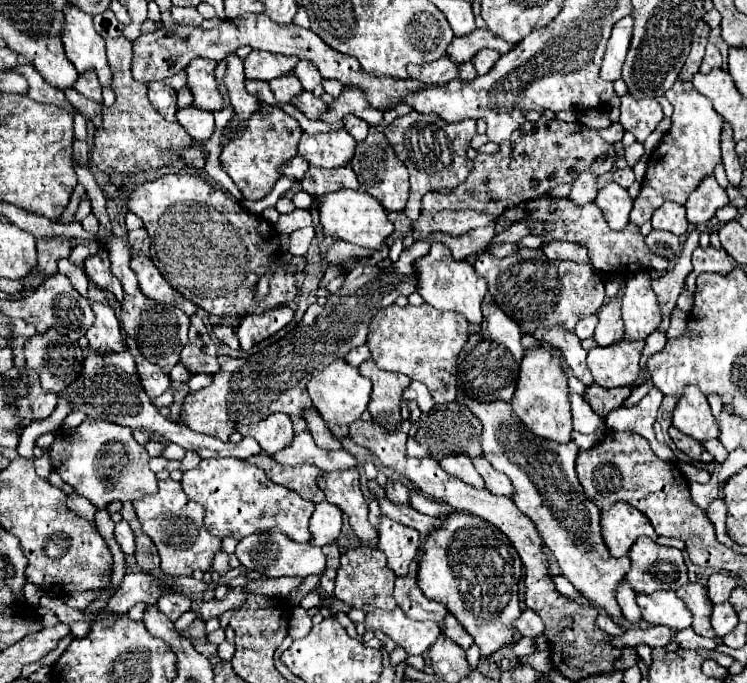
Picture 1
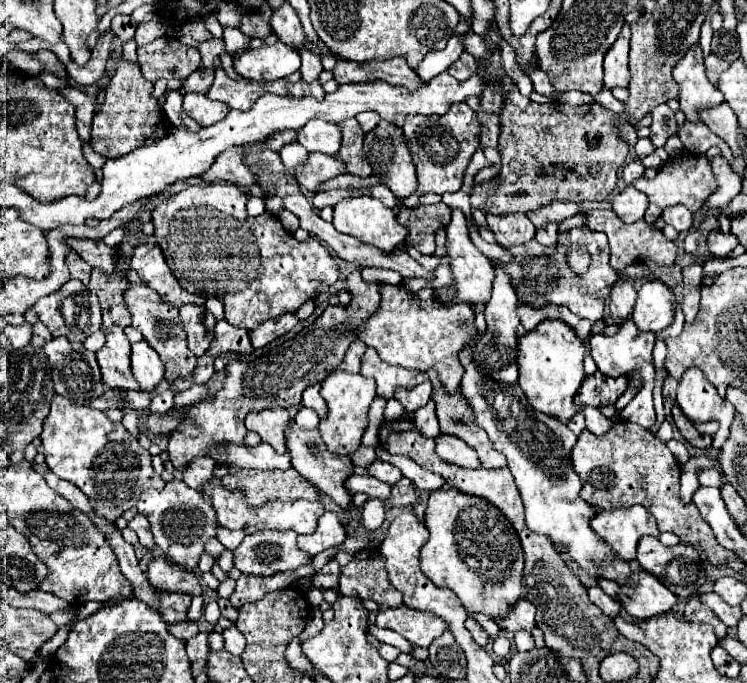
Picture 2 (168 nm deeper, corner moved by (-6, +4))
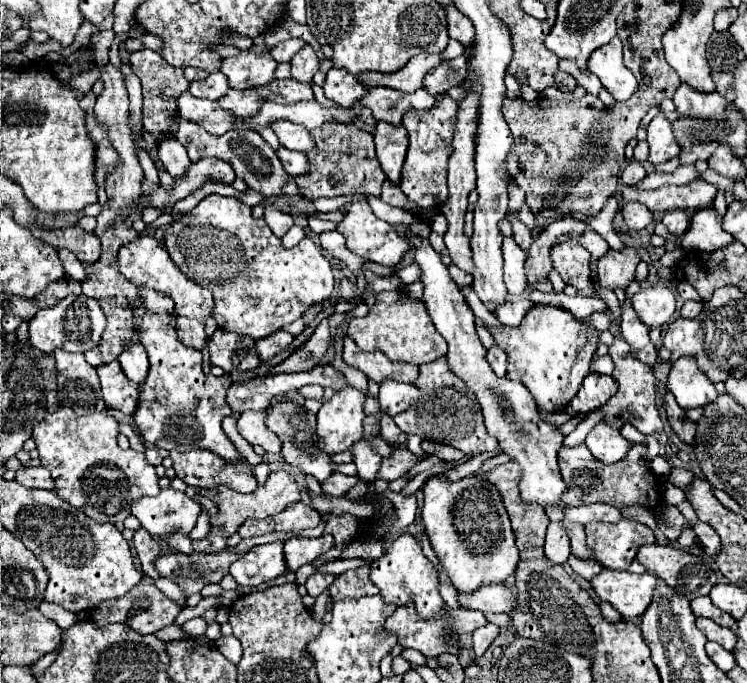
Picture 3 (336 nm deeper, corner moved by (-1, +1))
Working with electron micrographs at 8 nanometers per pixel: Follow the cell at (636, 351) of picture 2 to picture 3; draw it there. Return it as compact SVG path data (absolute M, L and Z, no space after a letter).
M626 299L626 303L622 305L622 321L620 321L620 333L624 335L624 339L630 345L630 351L636 359L644 361L646 365L654 365L656 363L656 347L650 341L648 335L648 327L642 325L642 321L638 319L638 315L634 313L630 301Z

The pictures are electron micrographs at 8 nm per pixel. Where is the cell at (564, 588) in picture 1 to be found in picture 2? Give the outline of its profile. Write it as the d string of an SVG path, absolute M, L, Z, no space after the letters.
M599 586L589 588L589 598L601 608L603 614L607 614L607 616L611 616L611 618L619 616L619 612L621 612L621 604L619 604L617 600L613 600L611 596L607 596Z

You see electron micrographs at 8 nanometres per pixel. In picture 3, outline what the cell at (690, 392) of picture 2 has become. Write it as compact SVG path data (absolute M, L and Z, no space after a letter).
M682 357L672 365L668 375L668 391L676 397L682 409L696 409L716 401L718 391L708 377L696 367L692 357Z

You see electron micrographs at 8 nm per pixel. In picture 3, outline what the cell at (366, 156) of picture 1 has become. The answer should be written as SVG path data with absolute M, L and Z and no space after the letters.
M378 123L374 133L374 145L376 145L376 157L382 165L382 171L386 173L388 181L392 185L400 185L402 177L402 165L406 159L408 149L408 135L406 129L394 127L390 123Z

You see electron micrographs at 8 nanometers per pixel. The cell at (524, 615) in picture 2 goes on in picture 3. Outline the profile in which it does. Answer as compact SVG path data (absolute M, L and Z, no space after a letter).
M488 585L470 595L458 595L458 603L482 613L512 613L512 609L518 609L518 601L506 585Z

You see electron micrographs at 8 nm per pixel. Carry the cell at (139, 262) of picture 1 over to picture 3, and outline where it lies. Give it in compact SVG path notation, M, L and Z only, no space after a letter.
M142 235L136 241L124 245L118 253L118 263L122 267L122 275L126 279L130 279L134 285L146 285L150 289L166 293L176 303L176 315L196 319L196 321L204 321L204 319L212 317L212 311L214 311L212 291L204 289L204 287L192 283L188 277L184 277L184 273L172 263L170 255L166 253L164 245L158 239L154 239L150 235Z

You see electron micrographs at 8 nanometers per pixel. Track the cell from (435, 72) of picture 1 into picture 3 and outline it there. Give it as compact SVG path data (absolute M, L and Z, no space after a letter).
M330 69L324 81L324 93L328 99L338 101L340 105L348 107L358 101L368 91L366 85L360 85L356 75L350 75L346 69Z

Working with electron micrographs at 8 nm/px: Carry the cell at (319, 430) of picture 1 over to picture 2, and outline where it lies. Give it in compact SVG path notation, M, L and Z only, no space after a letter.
M313 384L303 392L303 406L313 408L319 414L319 418L325 418L327 402L321 398L321 384Z

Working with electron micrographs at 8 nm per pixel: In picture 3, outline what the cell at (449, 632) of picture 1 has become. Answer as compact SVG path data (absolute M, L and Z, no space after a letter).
M488 623L484 627L478 627L472 633L472 649L474 649L474 653L480 657L490 647L490 643L494 641L496 635L498 635L498 627L492 625L492 623Z

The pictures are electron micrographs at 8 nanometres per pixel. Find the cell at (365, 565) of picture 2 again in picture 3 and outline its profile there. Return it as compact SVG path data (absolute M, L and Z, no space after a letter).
M362 565L358 569L346 571L334 579L330 585L330 597L332 601L338 599L350 599L350 597L362 597L362 595L376 595L380 589L370 579L370 567Z

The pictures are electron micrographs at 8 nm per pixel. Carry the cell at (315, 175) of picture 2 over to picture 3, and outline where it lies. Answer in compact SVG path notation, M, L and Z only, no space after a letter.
M280 147L276 153L278 153L284 169L286 169L292 177L304 175L304 173L308 171L308 155L306 155L306 153L290 151L290 149L284 149L284 147Z

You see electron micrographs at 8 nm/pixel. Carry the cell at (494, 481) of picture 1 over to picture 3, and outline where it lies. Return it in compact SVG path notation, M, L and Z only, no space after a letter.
M446 357L420 365L420 375L414 385L422 393L420 399L408 411L394 417L394 423L404 433L414 433L414 435L420 435L434 443L452 445L472 457L482 455L482 453L492 453L498 449L498 441L494 437L490 437L484 429L482 411L480 411L480 405L478 405L474 393L468 391L464 381L450 371Z

